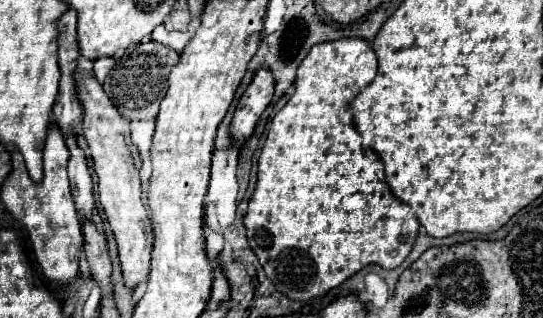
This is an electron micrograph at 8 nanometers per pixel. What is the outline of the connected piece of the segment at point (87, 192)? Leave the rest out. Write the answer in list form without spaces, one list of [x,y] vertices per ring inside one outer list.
[[[66,138],[64,142],[66,142],[68,152],[70,152],[68,176],[70,176],[70,188],[72,188],[76,208],[84,218],[92,218],[94,196],[92,196],[92,178],[90,178],[88,160],[74,138]]]

